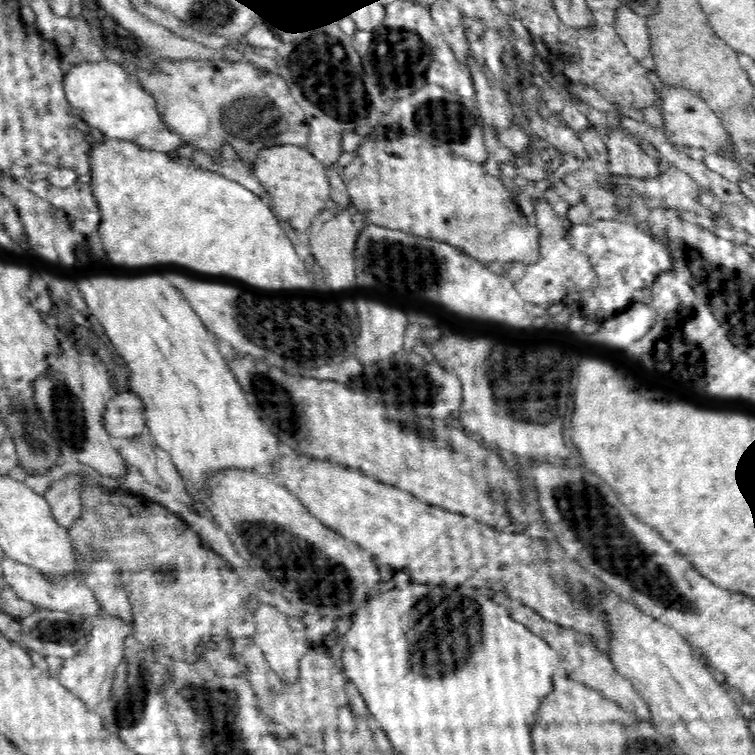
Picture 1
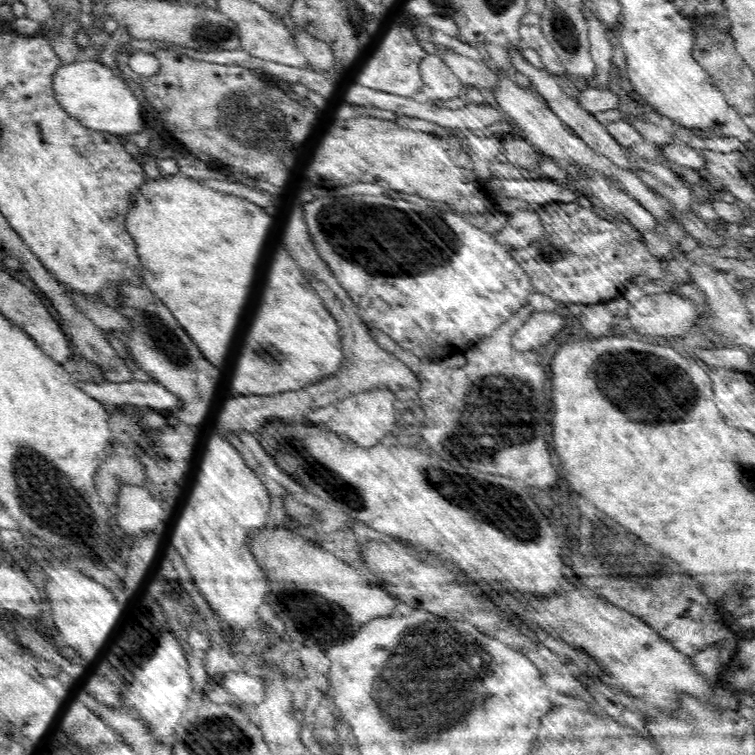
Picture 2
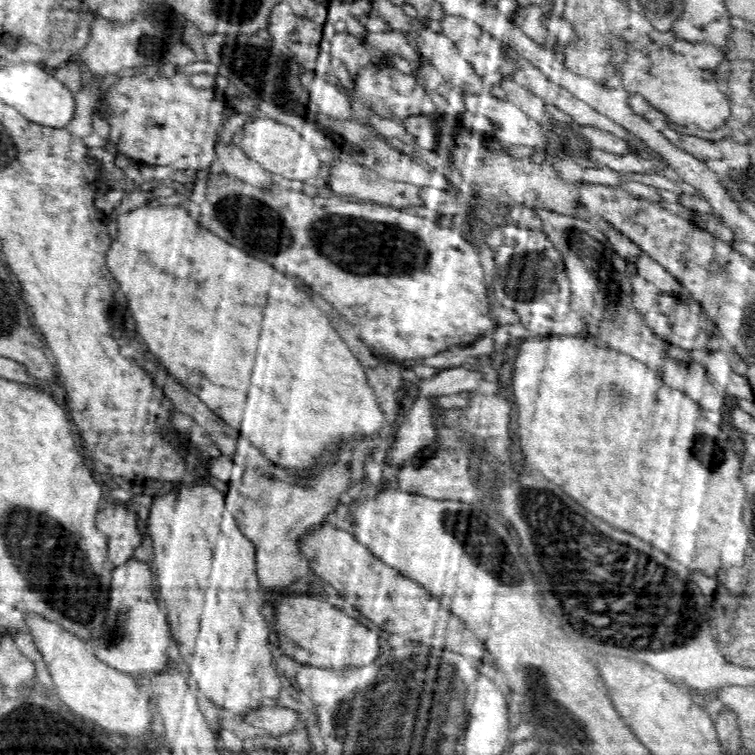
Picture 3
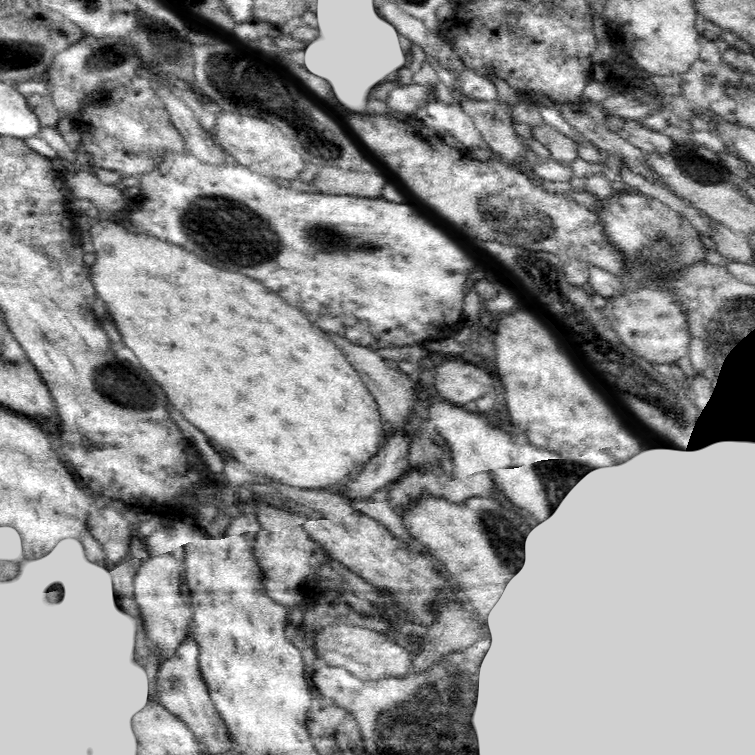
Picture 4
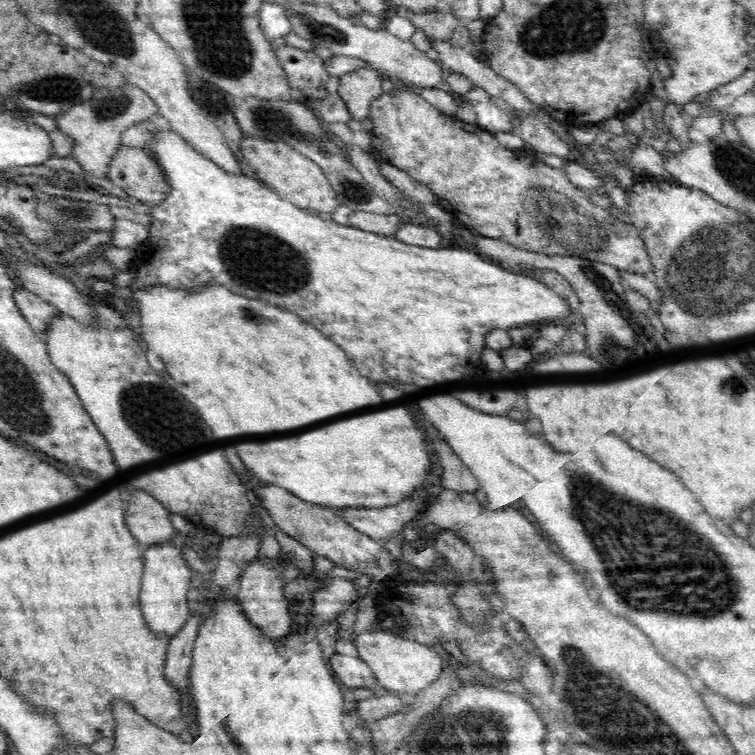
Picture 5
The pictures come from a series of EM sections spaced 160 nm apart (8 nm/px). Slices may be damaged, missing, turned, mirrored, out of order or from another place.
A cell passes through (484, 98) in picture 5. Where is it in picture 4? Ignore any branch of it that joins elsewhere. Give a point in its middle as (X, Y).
(445, 119)

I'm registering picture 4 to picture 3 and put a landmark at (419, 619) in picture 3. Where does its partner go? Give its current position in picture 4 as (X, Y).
(443, 608)

